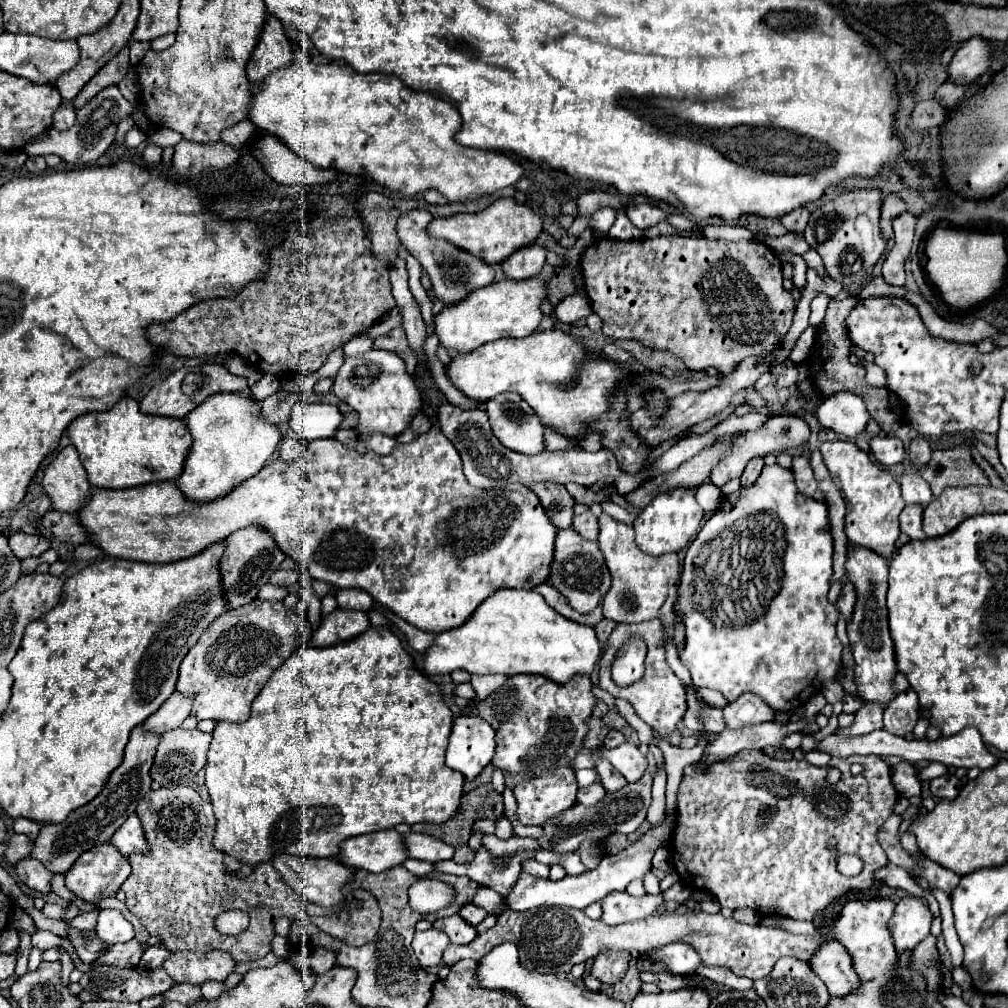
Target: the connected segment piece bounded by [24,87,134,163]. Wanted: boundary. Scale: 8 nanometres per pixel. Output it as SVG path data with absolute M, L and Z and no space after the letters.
M106 87L102 89L98 95L94 95L82 109L76 111L78 119L72 131L64 131L64 135L60 135L58 131L50 129L44 135L40 135L38 139L30 141L24 151L28 155L58 155L68 163L92 163L96 161L114 141L114 133L116 133L116 125L126 119L128 115L132 115L134 105L118 91L118 87Z

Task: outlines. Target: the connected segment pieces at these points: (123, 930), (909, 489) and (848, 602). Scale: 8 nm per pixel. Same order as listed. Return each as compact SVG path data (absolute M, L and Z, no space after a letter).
M102 909L100 911L96 933L98 933L100 941L104 941L106 945L126 943L126 941L130 941L134 937L132 925L116 909Z
M902 475L900 477L900 487L902 487L902 497L906 503L920 503L928 505L932 501L932 491L930 485L918 475Z
M848 581L848 583L844 583L844 587L842 587L842 593L840 593L840 597L838 597L838 609L840 609L840 613L842 613L842 617L846 619L846 621L850 621L852 619L852 611L854 611L854 605L856 605L856 589L852 587L852 583Z

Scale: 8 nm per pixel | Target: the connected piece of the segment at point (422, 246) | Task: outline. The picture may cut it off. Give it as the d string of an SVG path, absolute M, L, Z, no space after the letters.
M408 211L408 213L402 213L398 217L398 221L396 221L396 235L400 237L400 243L428 271L428 275L432 279L432 289L440 297L440 301L444 305L456 303L456 301L464 299L464 295L468 295L468 291L474 291L474 289L490 285L492 279L494 279L494 269L490 265L486 265L484 261L468 255L466 251L460 251L460 249L452 247L450 243L444 243L442 239L436 241L430 235L424 235L426 225L430 221L432 221L432 215L428 211Z

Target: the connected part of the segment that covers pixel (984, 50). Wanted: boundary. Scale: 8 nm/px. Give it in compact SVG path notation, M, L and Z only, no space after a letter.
M972 37L966 41L952 57L948 65L948 75L956 83L978 81L992 65L988 43L982 37Z

